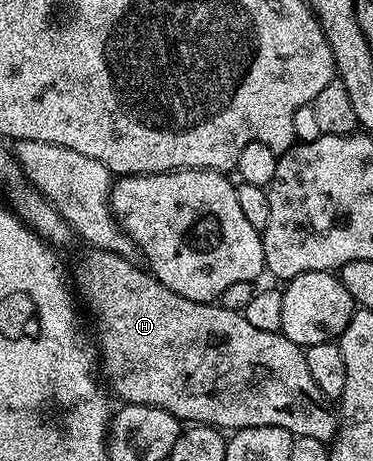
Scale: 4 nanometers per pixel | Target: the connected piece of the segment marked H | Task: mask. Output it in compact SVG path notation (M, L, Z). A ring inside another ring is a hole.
M89 249L86 252L86 255L81 259L81 264L77 267L75 287L83 303L83 298L85 298L90 313L97 318L97 327L101 330L99 353L103 358L103 375L107 383L107 378L109 378L110 384L108 383L108 386L116 398L118 395L121 401L125 403L146 403L152 407L162 407L167 409L167 413L171 413L176 419L182 420L186 424L216 427L229 433L241 431L245 427L282 427L287 429L294 437L298 435L315 437L315 441L323 441L326 444L337 436L339 415L334 404L323 393L323 389L319 389L319 385L315 385L315 381L311 377L311 369L307 369L307 357L303 348L292 343L286 335L281 334L280 331L255 329L255 325L251 325L251 321L247 321L242 312L232 311L216 302L187 301L187 297L179 297L179 293L167 289L167 285L159 282L148 270L142 269L140 271L133 259L124 259L122 255L116 255L110 251Z

